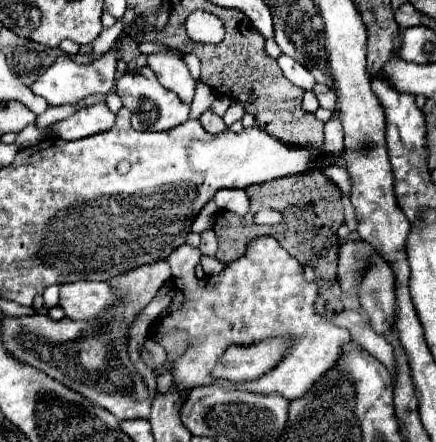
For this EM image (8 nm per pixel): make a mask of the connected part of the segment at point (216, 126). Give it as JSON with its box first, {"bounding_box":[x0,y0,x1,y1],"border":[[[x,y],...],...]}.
{"bounding_box":[199,111,225,133],"border":[[[205,111],[205,113],[201,113],[199,121],[201,121],[201,125],[203,125],[209,133],[221,133],[221,131],[225,129],[223,119],[221,119],[219,115],[215,115],[213,111]]]}

